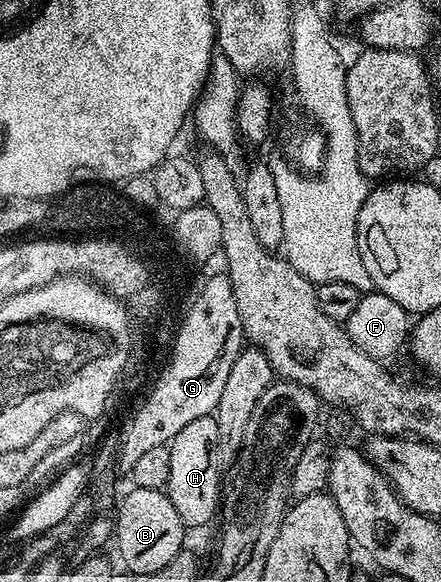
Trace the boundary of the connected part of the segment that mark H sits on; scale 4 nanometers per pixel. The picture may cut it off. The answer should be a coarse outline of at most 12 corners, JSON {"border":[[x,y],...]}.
{"border":[[215,417],[168,446],[166,493],[185,527],[217,517],[222,467]]}

